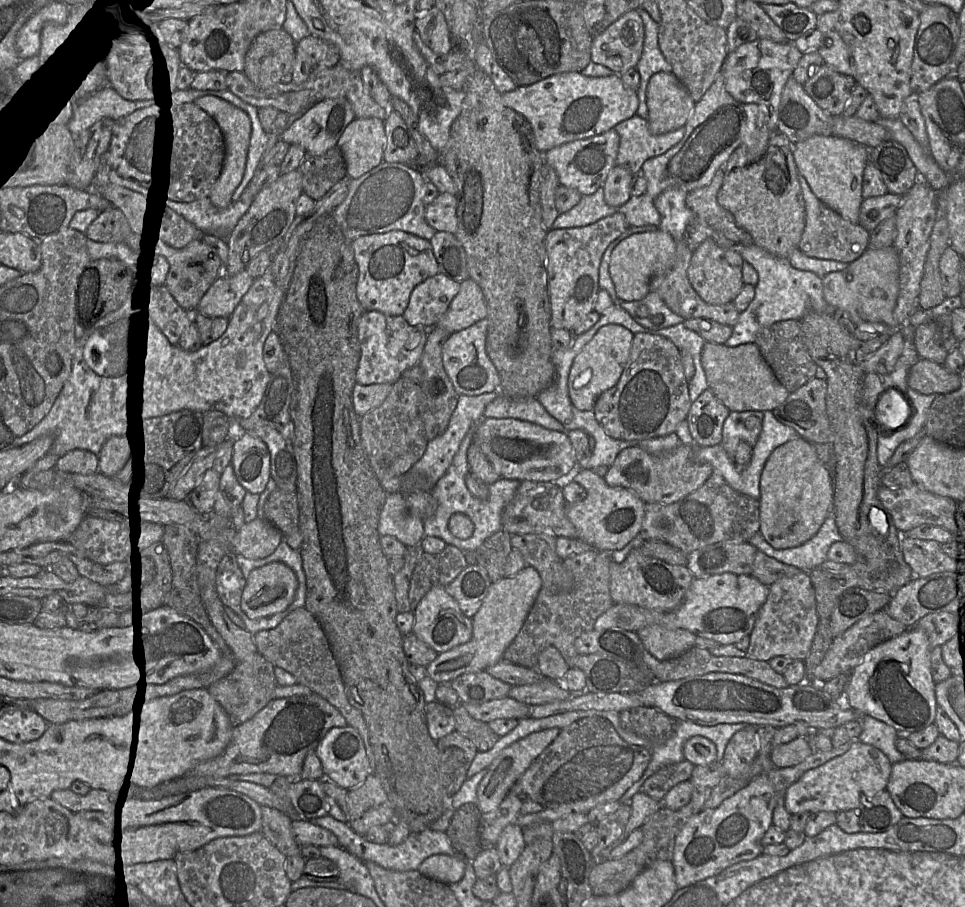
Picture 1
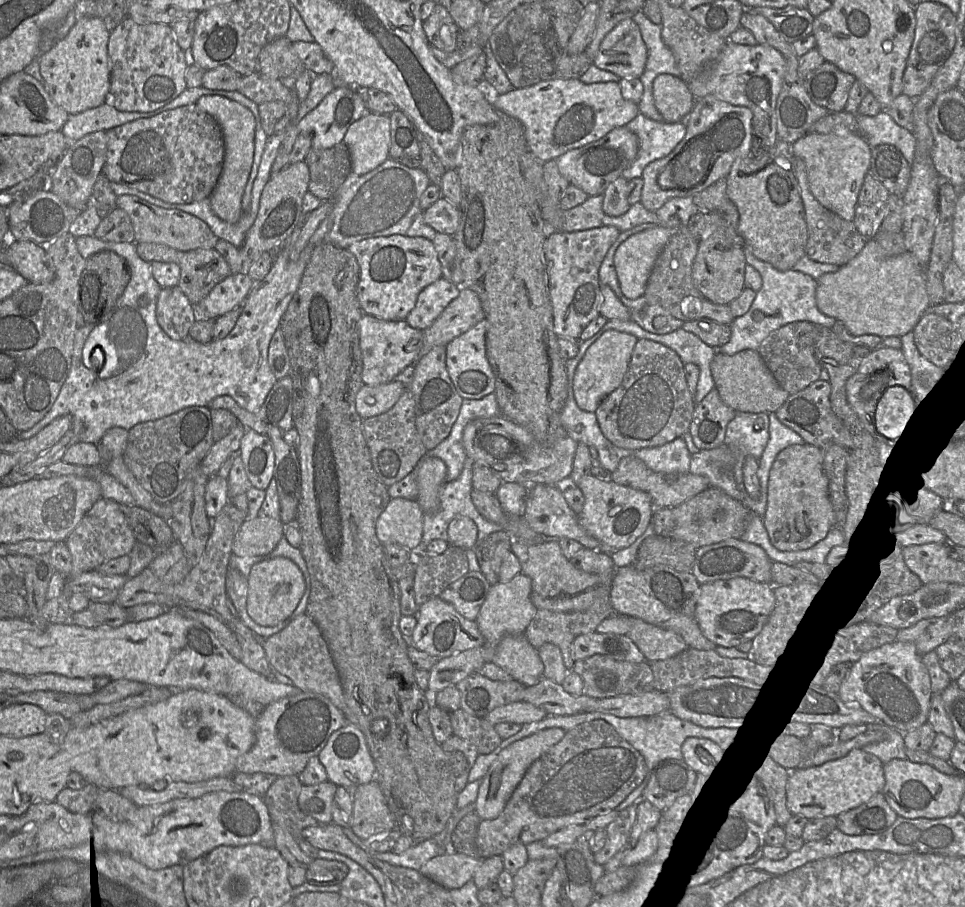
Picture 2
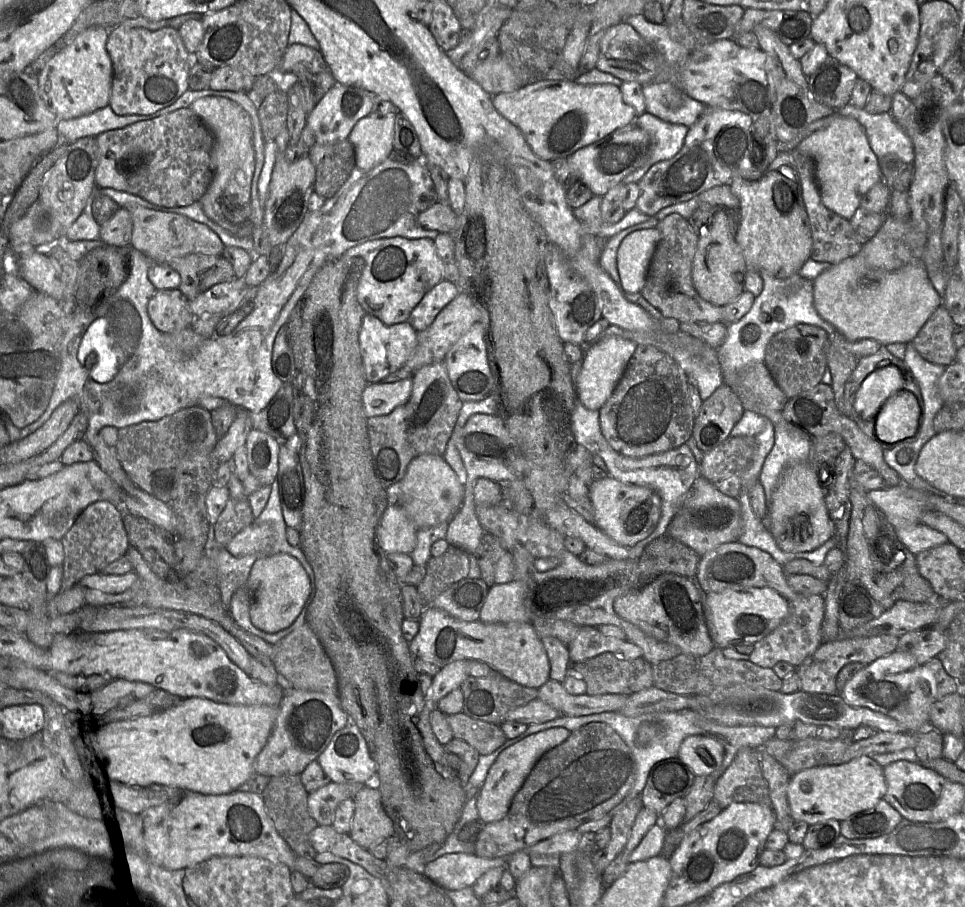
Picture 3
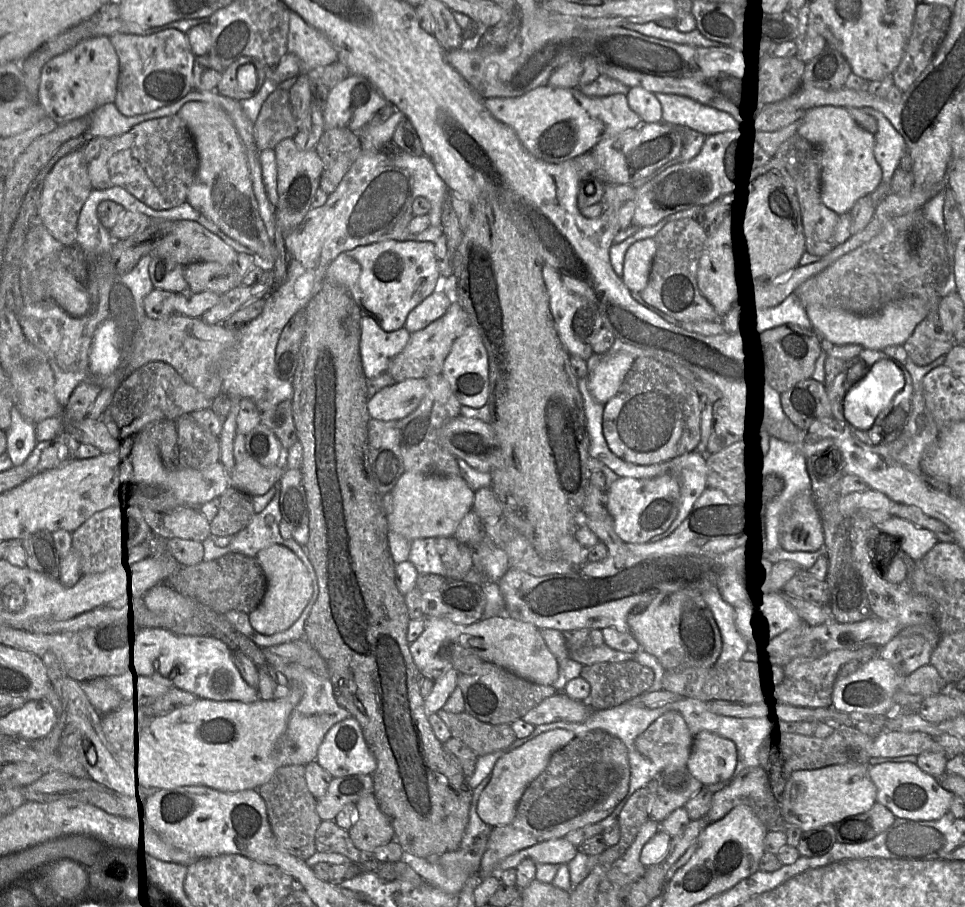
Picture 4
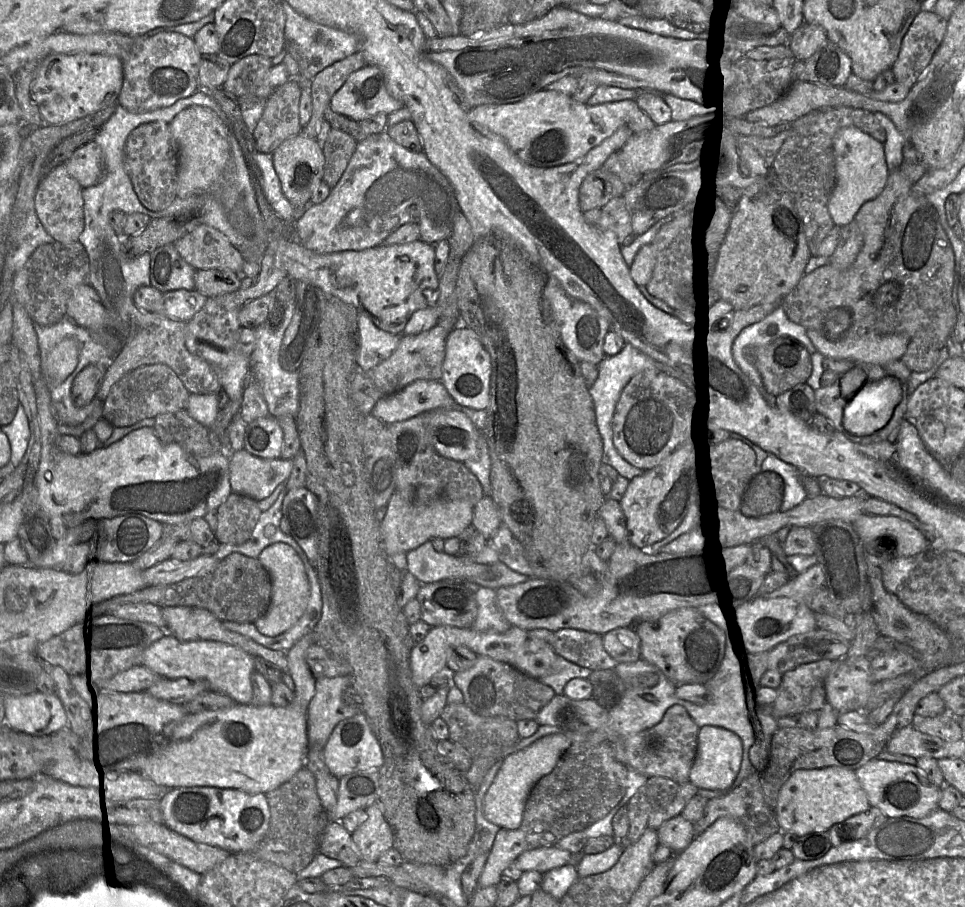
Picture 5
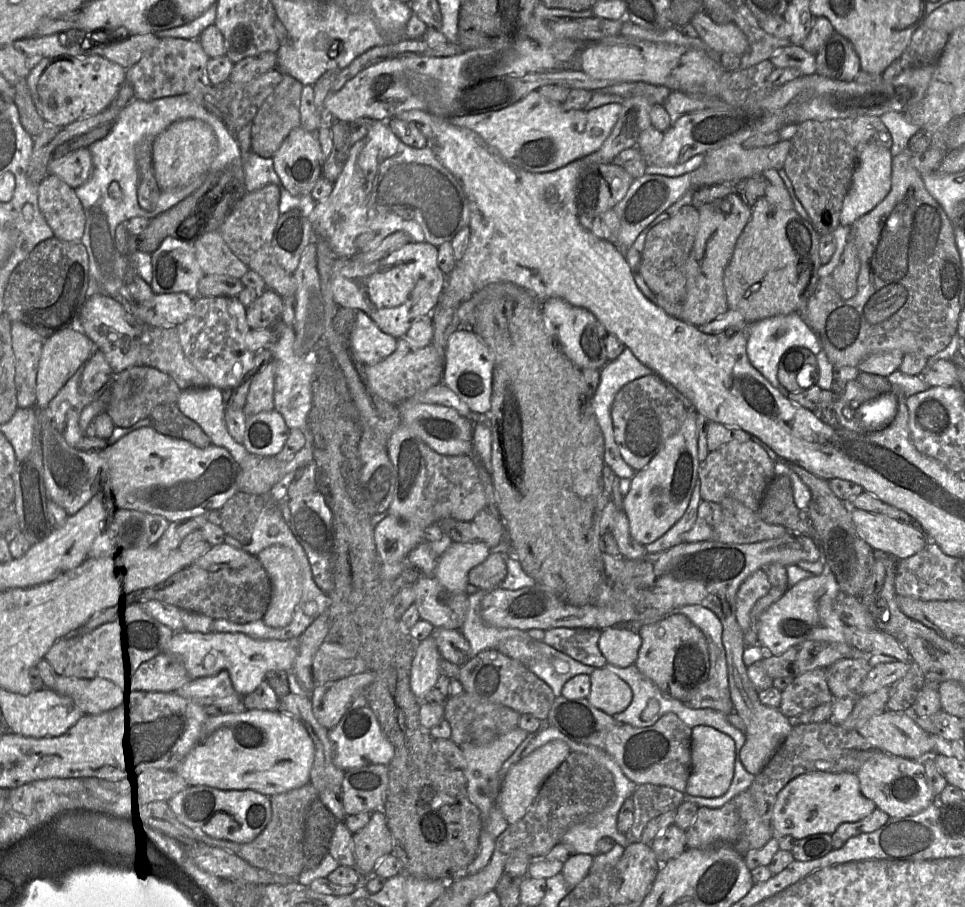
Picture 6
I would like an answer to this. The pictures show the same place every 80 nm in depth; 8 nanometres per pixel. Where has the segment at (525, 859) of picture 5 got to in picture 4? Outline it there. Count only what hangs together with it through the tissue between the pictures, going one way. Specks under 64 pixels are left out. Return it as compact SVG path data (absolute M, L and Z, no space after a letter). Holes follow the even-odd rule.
M566 838L547 840L518 851L497 866L497 872L515 869L524 859L531 859L536 864L568 864L578 853L578 848Z

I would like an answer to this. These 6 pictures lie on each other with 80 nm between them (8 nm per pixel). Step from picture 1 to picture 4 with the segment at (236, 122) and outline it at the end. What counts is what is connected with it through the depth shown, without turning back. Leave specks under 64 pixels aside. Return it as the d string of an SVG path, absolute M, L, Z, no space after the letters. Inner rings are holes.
M188 102L177 115L192 135L199 160L186 202L255 255L261 241L262 220L252 188L247 152L236 128L225 111L210 102Z

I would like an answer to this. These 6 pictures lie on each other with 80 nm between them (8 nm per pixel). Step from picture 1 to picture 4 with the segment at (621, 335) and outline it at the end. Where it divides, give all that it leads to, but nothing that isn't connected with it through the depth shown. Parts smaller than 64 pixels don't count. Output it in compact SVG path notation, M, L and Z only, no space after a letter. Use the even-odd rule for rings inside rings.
M607 352L588 374L587 384L592 395L601 403L615 396L624 375L634 359L627 353Z

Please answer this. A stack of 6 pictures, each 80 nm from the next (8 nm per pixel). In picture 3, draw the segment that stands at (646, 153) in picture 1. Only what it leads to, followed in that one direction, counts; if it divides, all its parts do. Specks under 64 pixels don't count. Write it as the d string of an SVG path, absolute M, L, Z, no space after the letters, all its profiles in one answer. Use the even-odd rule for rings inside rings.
M650 113L637 116L634 124L648 134L651 140L651 153L645 165L624 180L624 184L639 183L647 170L657 162L674 157L682 148L688 127L672 124L656 118Z

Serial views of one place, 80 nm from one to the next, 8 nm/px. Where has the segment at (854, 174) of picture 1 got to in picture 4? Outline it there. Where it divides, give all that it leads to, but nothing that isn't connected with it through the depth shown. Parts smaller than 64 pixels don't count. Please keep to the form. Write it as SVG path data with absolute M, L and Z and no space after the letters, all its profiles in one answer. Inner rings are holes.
M822 106L813 108L809 111L807 111L802 119L797 123L797 135L801 136L802 138L806 139L810 143L816 145L820 149L820 160L821 160L821 187L820 187L820 194L821 194L821 200L823 204L833 212L835 212L837 215L843 215L843 214L849 214L852 208L854 207L855 203L862 197L871 195L880 185L882 181L882 169L880 165L878 164L875 155L874 155L874 146L875 146L875 136L863 128L861 128L855 120L847 113L845 108L854 108L854 107L833 107L833 106Z

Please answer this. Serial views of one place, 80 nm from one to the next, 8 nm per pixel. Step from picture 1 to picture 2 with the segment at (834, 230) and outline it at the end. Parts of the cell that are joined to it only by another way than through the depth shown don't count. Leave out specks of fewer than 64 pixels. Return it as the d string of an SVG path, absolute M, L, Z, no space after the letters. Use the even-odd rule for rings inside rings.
M795 159L795 169L807 227L805 255L815 262L844 266L860 253L867 239L857 231L853 221L844 220L815 199L810 191L806 169L801 160Z

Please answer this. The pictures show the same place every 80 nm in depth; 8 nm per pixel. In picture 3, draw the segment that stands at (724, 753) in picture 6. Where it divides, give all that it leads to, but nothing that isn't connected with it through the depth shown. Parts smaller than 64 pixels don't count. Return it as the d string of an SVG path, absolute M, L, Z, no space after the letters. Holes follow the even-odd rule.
M704 735L686 737L679 749L678 758L695 776L711 775L723 761L724 747L715 738Z

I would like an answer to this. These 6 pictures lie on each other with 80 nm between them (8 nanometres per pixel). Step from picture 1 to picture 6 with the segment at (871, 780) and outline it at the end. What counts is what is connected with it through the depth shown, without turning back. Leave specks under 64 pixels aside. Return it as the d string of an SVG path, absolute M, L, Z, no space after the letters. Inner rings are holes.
M810 772L795 777L780 790L771 825L776 835L791 835L799 840L819 833L831 835L841 823L858 821L874 809L874 802L861 793L855 773Z

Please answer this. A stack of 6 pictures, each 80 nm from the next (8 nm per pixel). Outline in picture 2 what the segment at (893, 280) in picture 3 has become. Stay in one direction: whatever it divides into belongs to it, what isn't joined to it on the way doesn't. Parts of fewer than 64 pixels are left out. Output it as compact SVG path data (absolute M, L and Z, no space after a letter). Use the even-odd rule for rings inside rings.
M874 239L836 272L817 279L816 304L820 312L844 324L854 336L873 334L901 337L912 332L931 306L926 290L925 269L910 252L887 256Z

